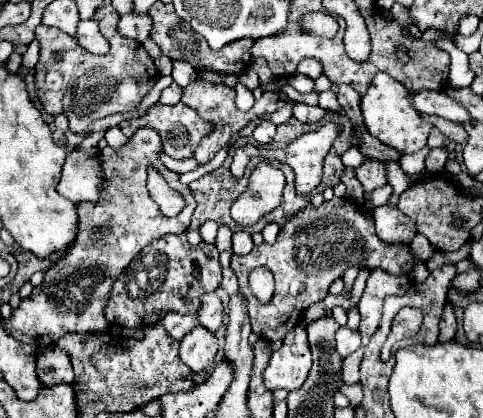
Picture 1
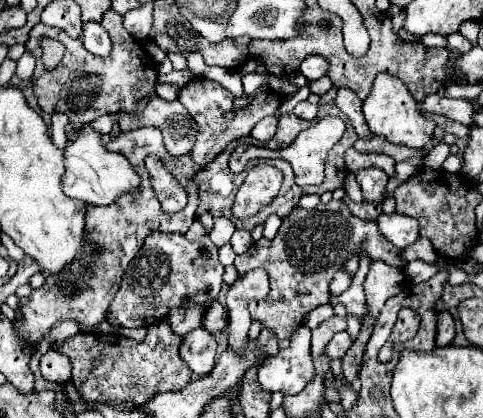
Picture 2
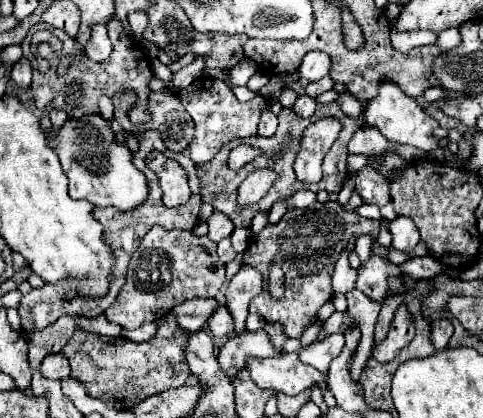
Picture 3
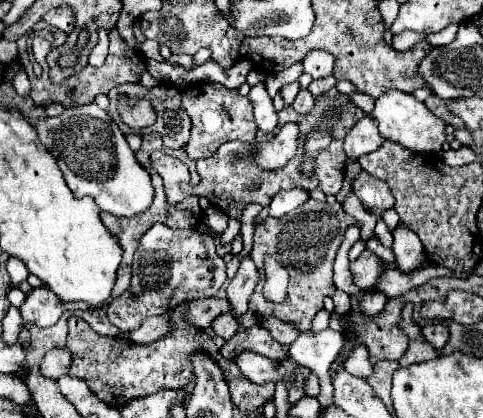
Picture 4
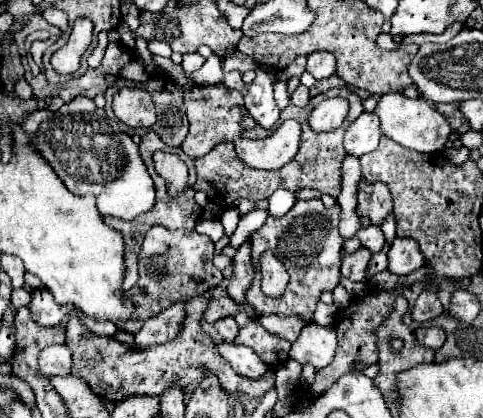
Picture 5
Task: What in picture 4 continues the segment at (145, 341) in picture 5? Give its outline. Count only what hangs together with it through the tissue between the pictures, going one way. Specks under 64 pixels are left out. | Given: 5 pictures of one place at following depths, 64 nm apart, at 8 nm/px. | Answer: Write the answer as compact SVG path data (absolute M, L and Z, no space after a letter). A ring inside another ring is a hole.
M164 312L160 316L150 316L136 332L130 332L130 340L136 344L150 344L164 338L170 330L170 312Z

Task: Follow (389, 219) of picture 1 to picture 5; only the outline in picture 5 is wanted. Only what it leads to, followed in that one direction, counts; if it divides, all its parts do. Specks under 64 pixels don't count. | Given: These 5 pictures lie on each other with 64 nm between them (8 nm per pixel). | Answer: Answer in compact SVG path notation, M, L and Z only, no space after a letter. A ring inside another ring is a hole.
M394 238L390 250L388 250L388 272L398 276L408 276L410 272L418 270L424 264L424 258L420 256L420 248L414 240L400 240Z

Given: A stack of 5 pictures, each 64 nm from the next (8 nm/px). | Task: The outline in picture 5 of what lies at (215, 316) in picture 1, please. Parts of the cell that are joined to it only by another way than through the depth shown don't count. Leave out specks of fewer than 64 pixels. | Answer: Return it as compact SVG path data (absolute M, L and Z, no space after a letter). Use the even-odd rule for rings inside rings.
M230 316L224 318L224 320L218 320L214 326L216 326L218 334L222 336L222 340L232 342L232 340L238 336L238 324L236 324L236 320L230 318Z

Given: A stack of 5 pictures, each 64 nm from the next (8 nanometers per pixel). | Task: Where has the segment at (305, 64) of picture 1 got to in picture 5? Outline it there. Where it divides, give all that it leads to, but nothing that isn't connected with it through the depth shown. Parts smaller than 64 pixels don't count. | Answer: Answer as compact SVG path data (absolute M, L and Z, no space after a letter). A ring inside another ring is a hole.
M312 52L308 54L308 68L306 68L316 80L330 78L336 72L336 60L330 52Z

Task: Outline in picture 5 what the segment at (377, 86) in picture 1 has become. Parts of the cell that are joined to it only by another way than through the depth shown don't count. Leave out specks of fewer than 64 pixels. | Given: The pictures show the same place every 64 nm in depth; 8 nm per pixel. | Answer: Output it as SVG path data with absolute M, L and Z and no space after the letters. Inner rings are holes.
M388 92L380 96L380 102L376 106L376 116L380 118L380 130L388 138L392 138L396 144L416 150L416 152L440 152L444 150L444 144L452 132L450 122L446 116L442 116L434 106L430 106L426 100L418 98L406 98L400 92Z

